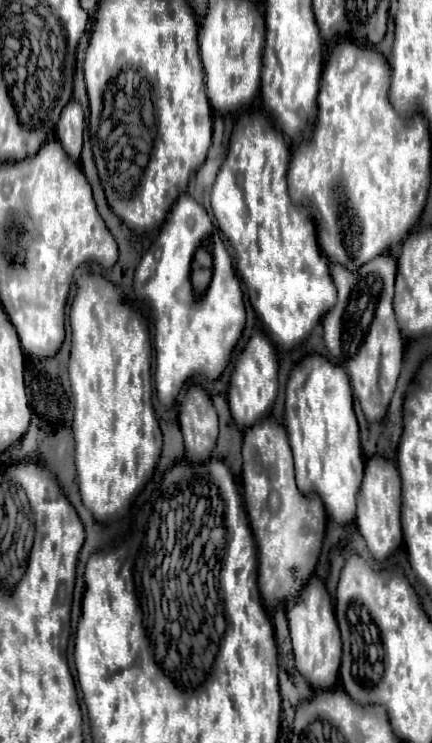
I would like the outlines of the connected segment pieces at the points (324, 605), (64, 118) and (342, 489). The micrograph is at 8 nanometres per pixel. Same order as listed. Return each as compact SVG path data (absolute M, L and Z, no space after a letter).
M309 578L305 590L301 590L301 598L297 598L297 602L289 602L287 620L289 620L297 670L309 680L313 688L331 688L337 680L341 664L341 636L333 614L331 596L319 578Z
M69 100L65 110L61 112L61 118L57 122L57 138L69 158L75 162L79 160L81 146L83 146L83 126L85 126L85 112L79 104L79 100Z
M309 354L303 358L289 374L287 382L287 398L285 398L285 428L289 434L289 442L295 458L295 476L297 486L303 494L317 492L325 504L327 514L339 522L347 524L355 518L355 496L363 480L363 454L359 442L359 426L353 412L353 392L349 386L349 378L343 368L333 366L319 354Z

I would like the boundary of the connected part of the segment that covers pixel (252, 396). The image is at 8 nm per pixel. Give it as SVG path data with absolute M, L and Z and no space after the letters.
M255 332L247 346L241 350L241 354L235 360L235 368L229 380L229 392L227 392L227 400L231 406L231 416L237 422L237 426L241 430L253 426L259 418L263 418L273 400L277 396L277 360L275 360L275 348L269 342L269 338L265 338L263 332Z

